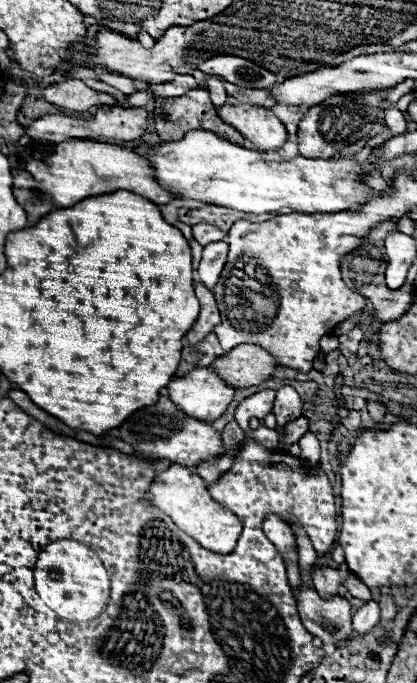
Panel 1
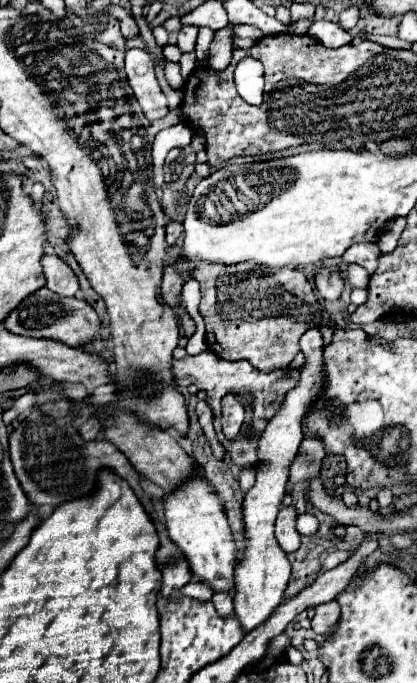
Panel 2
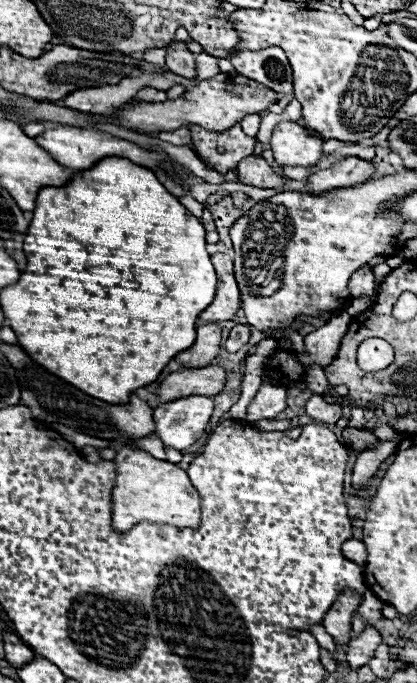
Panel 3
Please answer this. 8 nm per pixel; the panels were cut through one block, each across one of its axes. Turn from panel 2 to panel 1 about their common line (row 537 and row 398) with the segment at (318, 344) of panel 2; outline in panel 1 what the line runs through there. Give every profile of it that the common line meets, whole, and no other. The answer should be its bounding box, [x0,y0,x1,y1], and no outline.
[236,390,276,430]

